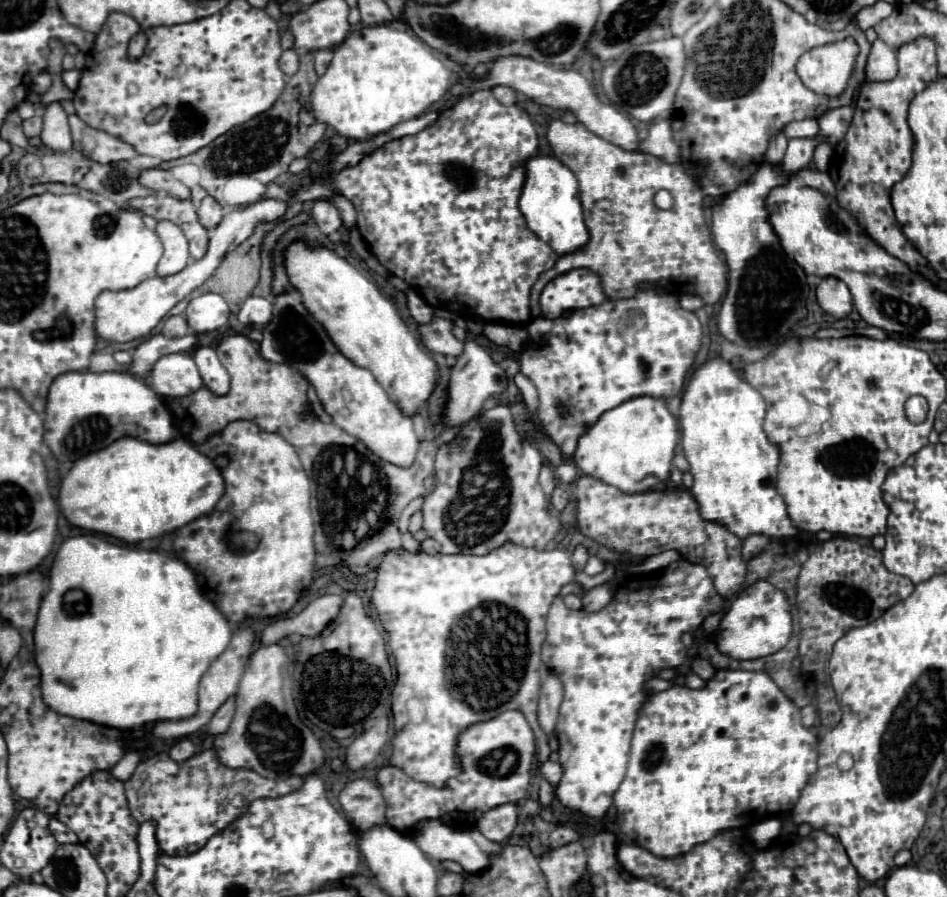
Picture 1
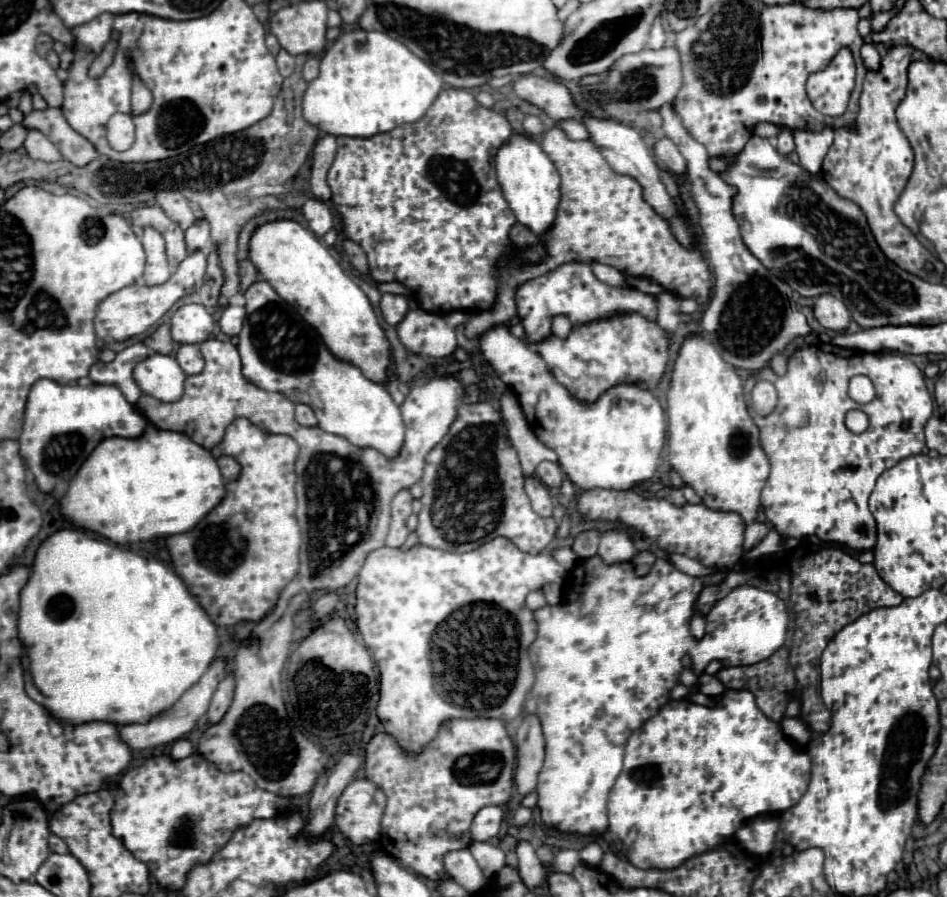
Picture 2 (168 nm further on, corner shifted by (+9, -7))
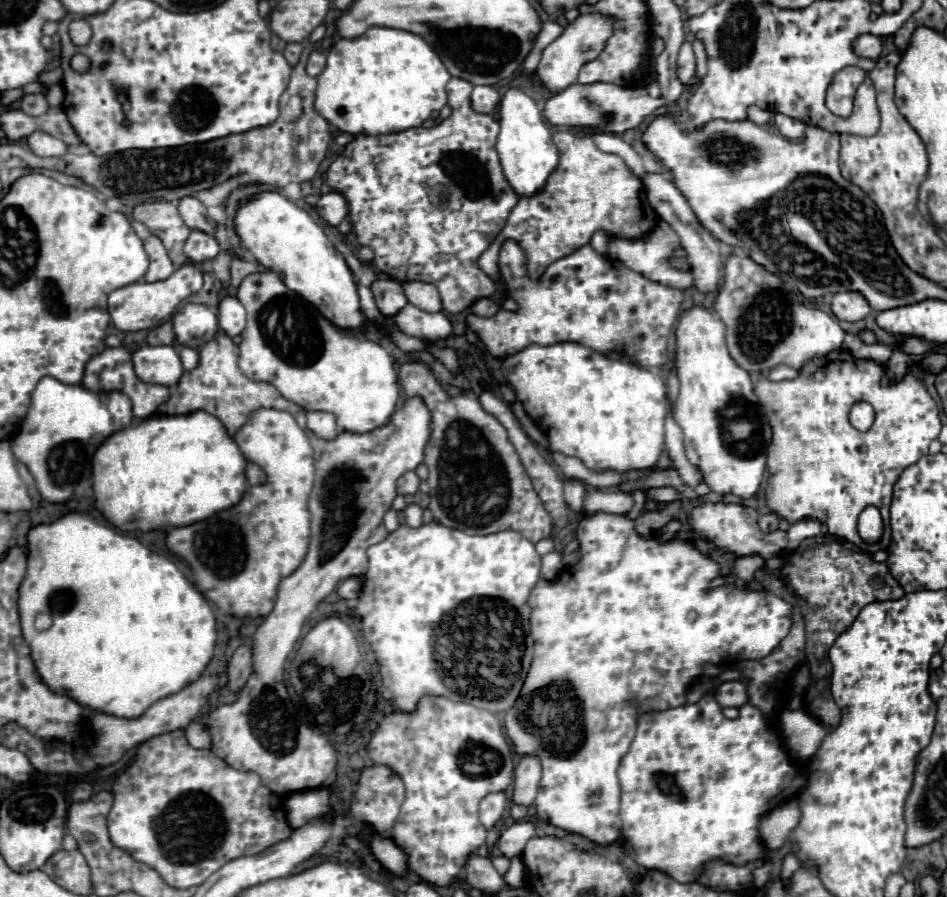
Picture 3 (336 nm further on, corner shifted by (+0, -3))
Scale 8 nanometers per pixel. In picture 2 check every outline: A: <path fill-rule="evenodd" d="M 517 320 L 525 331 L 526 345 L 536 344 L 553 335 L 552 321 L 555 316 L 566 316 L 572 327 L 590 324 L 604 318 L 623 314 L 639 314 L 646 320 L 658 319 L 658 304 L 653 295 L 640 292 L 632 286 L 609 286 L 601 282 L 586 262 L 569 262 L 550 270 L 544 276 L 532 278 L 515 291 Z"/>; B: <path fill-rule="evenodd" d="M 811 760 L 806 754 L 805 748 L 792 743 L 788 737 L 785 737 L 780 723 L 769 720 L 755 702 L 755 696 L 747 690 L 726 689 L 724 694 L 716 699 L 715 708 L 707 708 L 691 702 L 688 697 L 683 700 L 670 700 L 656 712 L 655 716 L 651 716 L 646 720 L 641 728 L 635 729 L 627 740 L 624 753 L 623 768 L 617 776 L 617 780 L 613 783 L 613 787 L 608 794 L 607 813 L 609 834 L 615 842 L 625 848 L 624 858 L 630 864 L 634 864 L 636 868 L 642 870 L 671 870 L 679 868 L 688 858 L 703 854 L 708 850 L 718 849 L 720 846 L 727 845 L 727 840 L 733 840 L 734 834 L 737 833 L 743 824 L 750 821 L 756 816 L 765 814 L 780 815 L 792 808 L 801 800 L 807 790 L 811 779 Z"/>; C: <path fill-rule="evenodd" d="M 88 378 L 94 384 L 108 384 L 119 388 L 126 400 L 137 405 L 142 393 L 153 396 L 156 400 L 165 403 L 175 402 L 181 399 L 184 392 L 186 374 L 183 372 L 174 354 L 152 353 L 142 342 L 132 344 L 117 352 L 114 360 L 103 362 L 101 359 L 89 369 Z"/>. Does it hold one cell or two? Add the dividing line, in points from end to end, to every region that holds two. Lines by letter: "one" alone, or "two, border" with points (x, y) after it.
A: one
B: one
C: two, border (151, 352), (134, 366), (131, 374), (142, 392)

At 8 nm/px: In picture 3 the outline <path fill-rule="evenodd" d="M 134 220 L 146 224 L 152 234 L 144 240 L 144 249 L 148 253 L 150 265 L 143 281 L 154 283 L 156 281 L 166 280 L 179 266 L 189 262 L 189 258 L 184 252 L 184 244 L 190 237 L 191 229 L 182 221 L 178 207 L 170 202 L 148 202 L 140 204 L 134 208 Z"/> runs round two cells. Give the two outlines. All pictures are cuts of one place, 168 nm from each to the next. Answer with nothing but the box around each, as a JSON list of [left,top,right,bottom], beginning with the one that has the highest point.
[[134,203,191,269],[143,236,175,283]]

